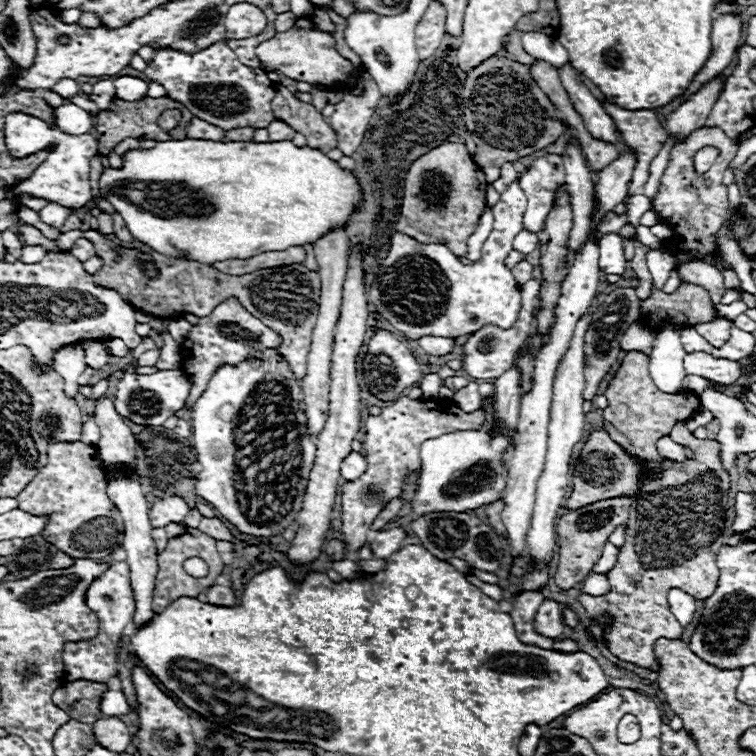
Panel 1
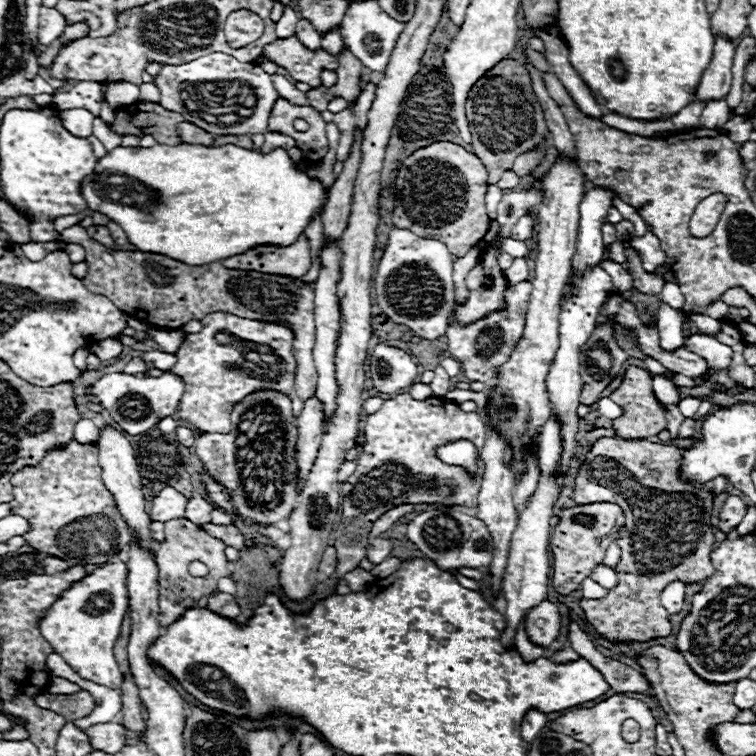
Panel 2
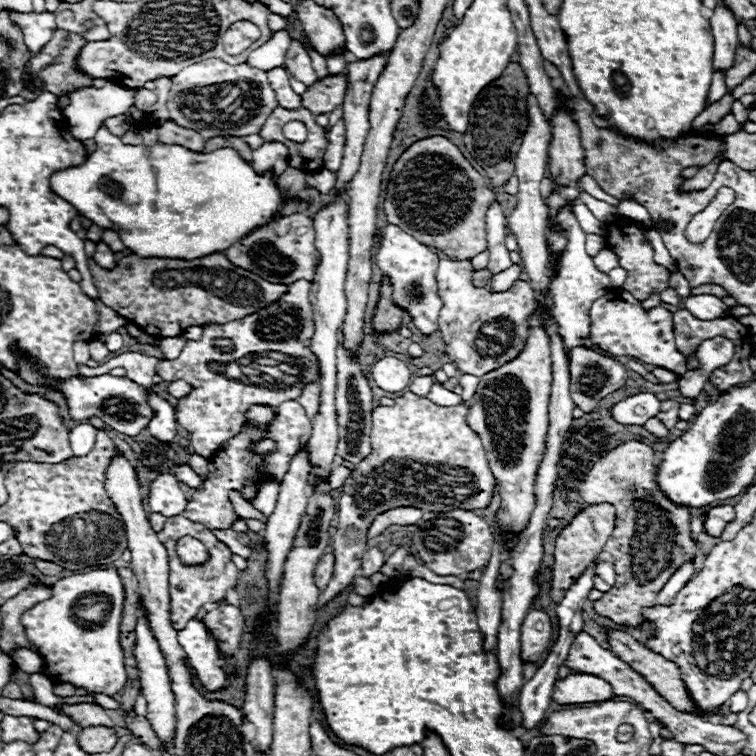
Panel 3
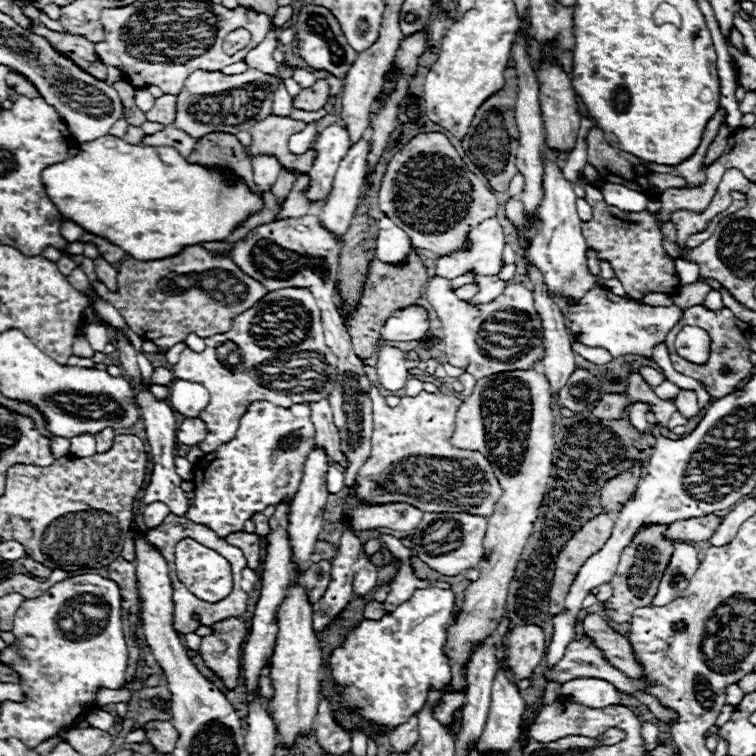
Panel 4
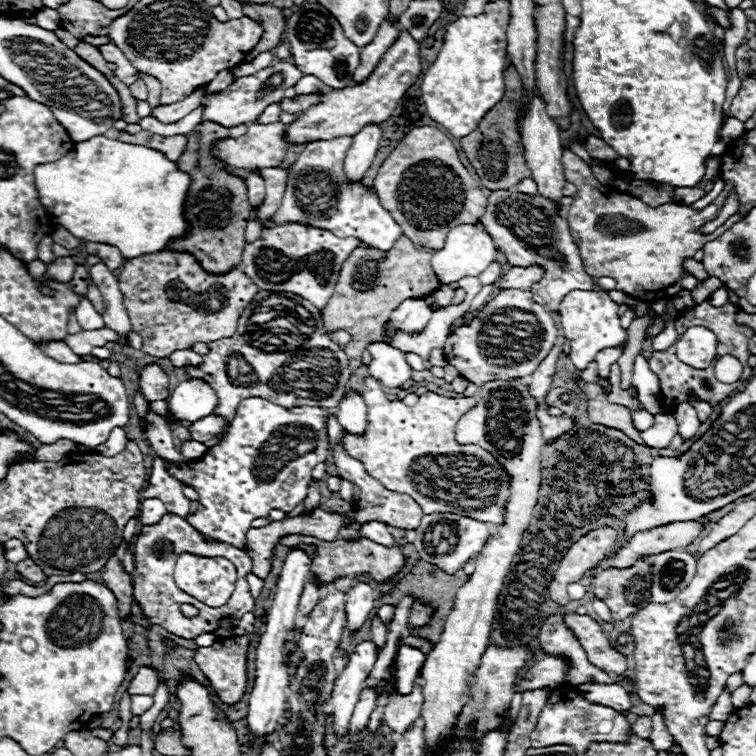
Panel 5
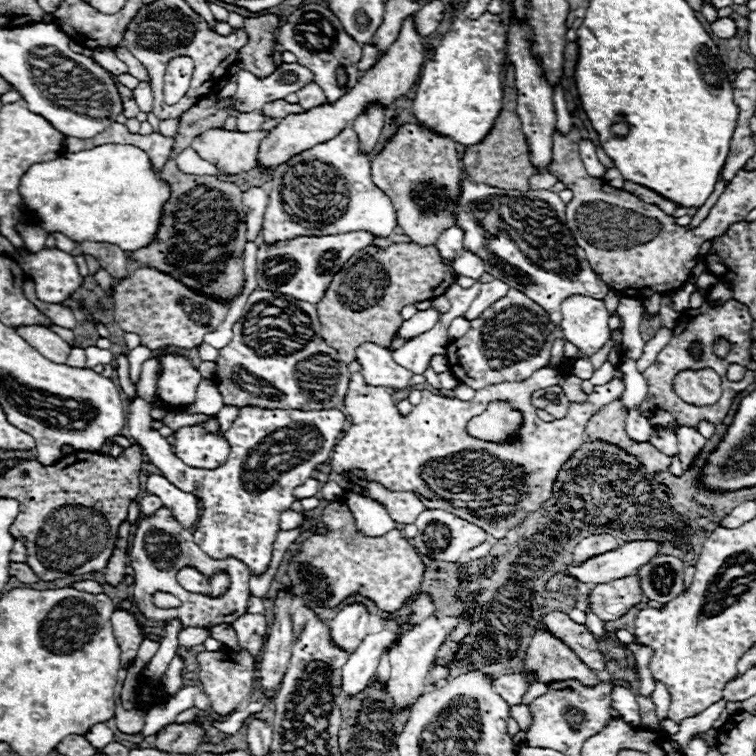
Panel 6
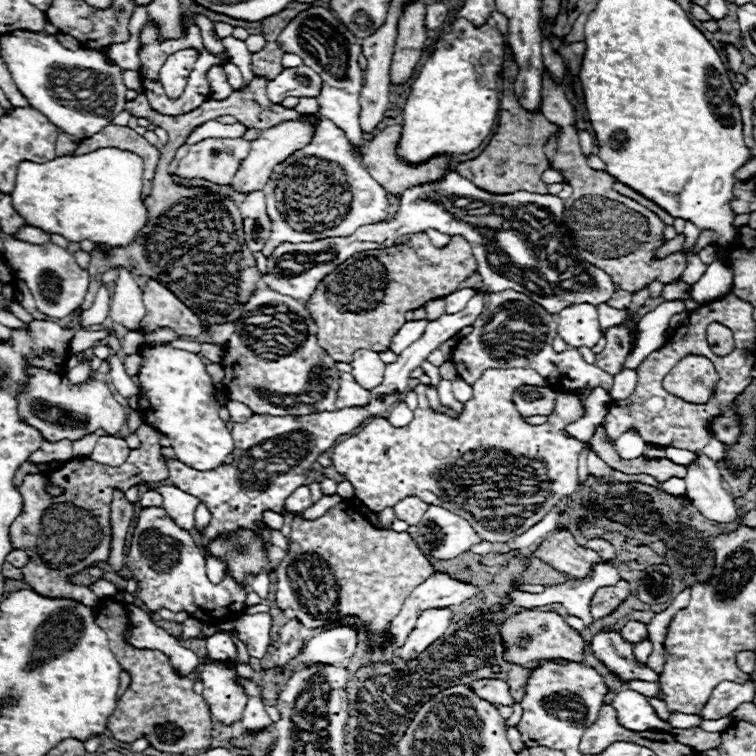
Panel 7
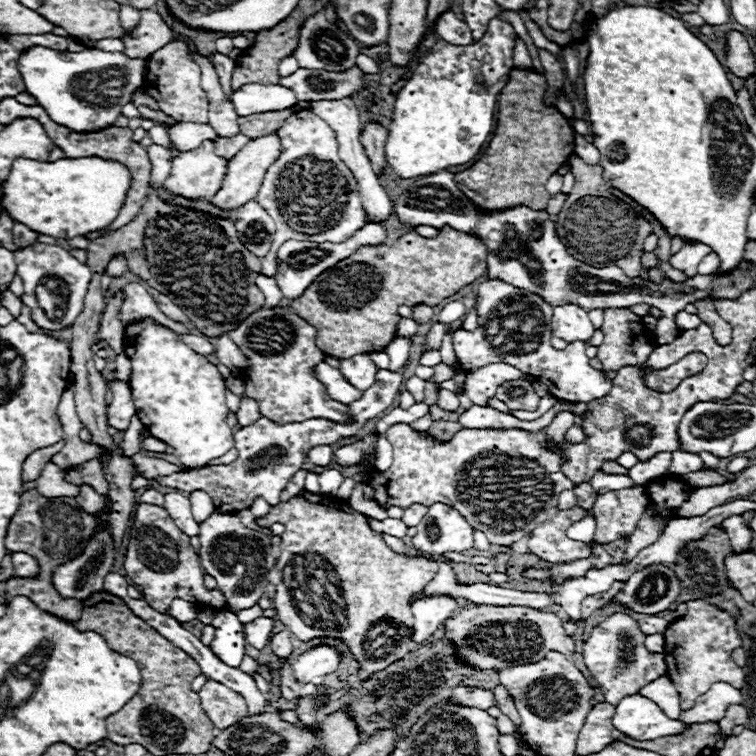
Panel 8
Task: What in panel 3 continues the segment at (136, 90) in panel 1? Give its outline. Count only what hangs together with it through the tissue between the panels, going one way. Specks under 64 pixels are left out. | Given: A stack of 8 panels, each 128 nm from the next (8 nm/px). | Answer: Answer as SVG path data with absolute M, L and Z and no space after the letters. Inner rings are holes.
M108 82L104 88L76 88L66 94L70 104L62 108L68 130L78 140L90 140L106 118L124 114L134 104L134 90Z

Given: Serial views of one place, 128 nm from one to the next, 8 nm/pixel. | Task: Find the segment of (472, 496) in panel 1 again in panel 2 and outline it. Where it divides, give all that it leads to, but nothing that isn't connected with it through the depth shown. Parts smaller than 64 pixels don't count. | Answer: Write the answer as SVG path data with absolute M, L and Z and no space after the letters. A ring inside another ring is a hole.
M454 442L454 444L446 444L442 448L436 450L436 456L440 456L440 460L444 464L454 464L454 466L462 466L468 472L476 472L476 448L470 442Z

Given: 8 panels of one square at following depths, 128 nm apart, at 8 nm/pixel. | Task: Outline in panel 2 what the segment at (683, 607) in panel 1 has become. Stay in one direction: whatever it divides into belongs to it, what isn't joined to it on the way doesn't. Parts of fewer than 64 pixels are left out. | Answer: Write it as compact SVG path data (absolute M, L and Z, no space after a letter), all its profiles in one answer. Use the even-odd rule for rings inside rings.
M674 580L670 582L664 592L660 594L660 604L670 612L670 614L676 614L682 610L686 602L686 584L682 580Z

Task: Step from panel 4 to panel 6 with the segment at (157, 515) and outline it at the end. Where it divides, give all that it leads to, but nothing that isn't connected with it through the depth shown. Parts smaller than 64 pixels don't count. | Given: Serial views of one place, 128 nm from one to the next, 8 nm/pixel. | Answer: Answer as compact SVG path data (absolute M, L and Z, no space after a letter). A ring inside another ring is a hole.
M146 494L146 496L142 496L138 504L140 504L140 512L142 512L142 516L150 516L150 512L156 512L158 508L162 508L160 498L154 496L154 494Z

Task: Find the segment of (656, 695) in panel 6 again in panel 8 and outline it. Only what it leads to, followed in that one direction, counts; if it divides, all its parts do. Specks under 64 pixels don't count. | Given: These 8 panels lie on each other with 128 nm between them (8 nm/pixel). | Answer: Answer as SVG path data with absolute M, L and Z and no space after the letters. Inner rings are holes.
M614 612L606 620L602 620L590 634L590 638L582 646L584 664L592 672L598 692L604 696L604 700L612 706L616 706L624 696L638 694L642 686L648 682L666 676L666 662L662 654L650 652L644 646L646 634L640 630L638 622L622 612Z

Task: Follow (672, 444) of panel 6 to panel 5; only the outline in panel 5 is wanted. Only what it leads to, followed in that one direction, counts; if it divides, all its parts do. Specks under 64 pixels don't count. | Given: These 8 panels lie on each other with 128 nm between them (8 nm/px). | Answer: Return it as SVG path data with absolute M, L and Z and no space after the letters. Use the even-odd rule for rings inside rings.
M656 414L654 424L648 430L640 432L640 436L652 448L668 448L676 432L678 432L678 424L670 414Z

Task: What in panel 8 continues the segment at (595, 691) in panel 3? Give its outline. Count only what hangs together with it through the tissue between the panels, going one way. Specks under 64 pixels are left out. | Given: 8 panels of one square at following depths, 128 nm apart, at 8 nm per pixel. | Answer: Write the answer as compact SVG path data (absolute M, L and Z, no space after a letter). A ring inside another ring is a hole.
M640 694L626 696L616 706L614 726L634 740L654 740L684 728L682 722L668 718L652 700Z

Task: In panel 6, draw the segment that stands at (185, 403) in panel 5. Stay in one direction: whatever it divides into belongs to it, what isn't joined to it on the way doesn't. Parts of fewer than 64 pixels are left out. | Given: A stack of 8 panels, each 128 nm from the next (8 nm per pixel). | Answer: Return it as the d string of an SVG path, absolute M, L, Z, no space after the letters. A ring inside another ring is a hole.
M202 380L196 390L196 402L190 408L186 408L184 412L216 416L222 406L224 406L224 400L222 400L222 394L218 392L216 384L212 380Z

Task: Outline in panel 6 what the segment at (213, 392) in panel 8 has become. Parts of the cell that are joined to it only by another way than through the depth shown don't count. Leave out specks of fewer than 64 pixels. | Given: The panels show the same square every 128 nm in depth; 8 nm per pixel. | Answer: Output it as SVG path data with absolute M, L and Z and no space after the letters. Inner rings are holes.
M164 354L158 360L162 364L158 378L158 400L162 406L176 410L192 404L202 380L194 362L182 354ZM184 426L174 432L174 454L192 468L212 470L228 460L230 444L202 426Z

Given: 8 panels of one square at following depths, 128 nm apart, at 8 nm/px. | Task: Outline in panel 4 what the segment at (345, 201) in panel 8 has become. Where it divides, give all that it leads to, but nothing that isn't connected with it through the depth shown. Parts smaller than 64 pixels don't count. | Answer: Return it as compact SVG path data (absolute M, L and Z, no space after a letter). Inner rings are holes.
M334 122L316 136L312 148L316 150L316 160L312 168L306 172L306 176L310 176L306 198L312 204L318 204L318 202L326 202L330 196L334 174L338 170L338 156L346 156L350 148L350 134L346 128ZM388 216L378 220L378 238L376 238L376 258L382 262L402 262L410 252L410 238L402 228L398 228Z

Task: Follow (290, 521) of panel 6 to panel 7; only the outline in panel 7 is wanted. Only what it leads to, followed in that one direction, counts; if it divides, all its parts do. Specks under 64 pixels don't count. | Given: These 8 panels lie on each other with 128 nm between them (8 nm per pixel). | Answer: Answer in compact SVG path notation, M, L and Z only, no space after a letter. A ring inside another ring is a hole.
M332 494L332 496L322 496L318 502L314 502L314 506L310 508L310 510L306 510L304 512L304 516L306 518L318 518L318 516L322 516L328 508L332 508L334 504L338 504L338 502L342 502L344 498L342 496L338 496L338 494Z

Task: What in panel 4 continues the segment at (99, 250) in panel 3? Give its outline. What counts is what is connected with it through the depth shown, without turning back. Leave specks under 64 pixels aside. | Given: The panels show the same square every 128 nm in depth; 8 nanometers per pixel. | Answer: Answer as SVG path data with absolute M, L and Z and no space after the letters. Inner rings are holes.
M102 256L100 258L96 258L94 260L94 268L96 268L96 274L98 274L98 280L102 282L102 284L106 284L106 288L110 288L110 290L118 290L118 280L116 280L116 268L112 266L112 264L108 264Z

